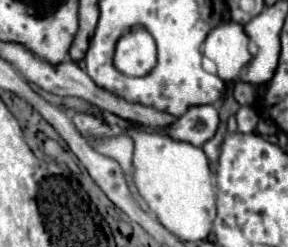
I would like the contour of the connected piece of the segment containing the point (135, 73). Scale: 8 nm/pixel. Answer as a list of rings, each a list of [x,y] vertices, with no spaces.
[[[134,25],[116,41],[114,67],[128,77],[144,77],[156,67],[156,53],[152,35],[142,25]]]

